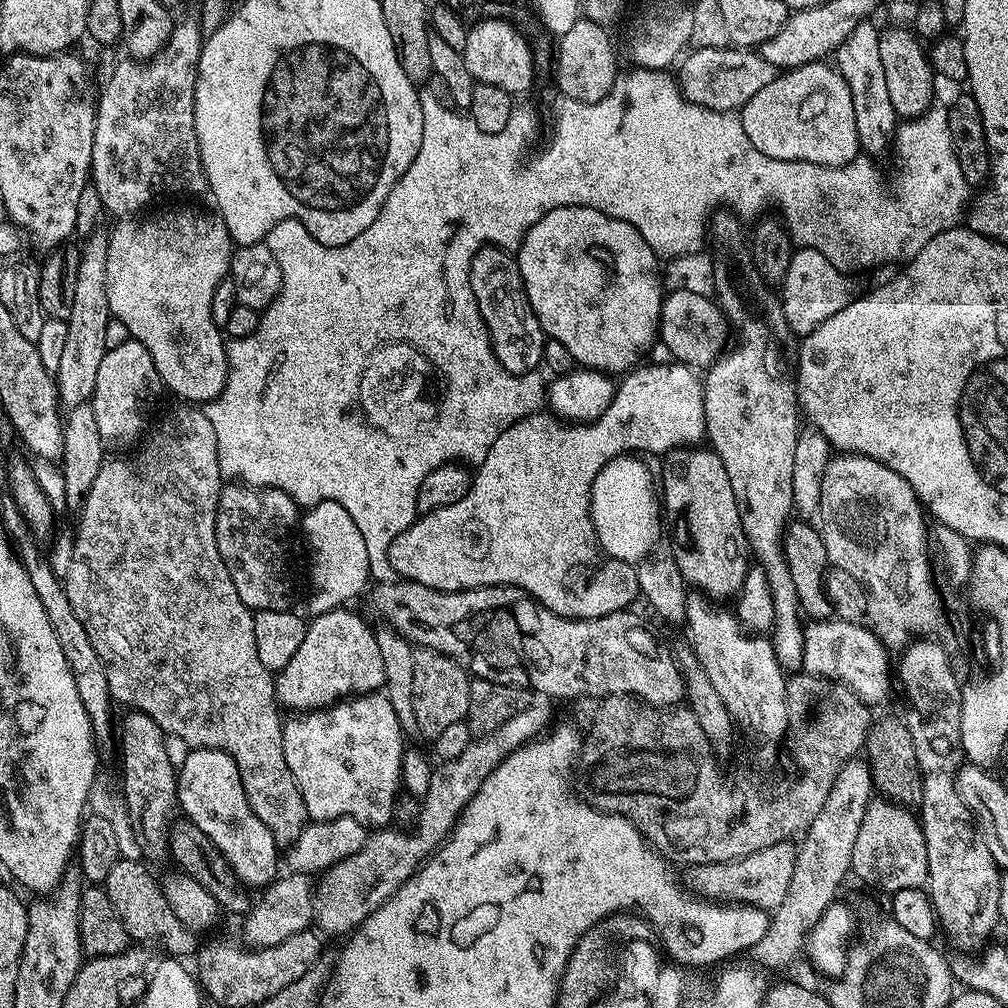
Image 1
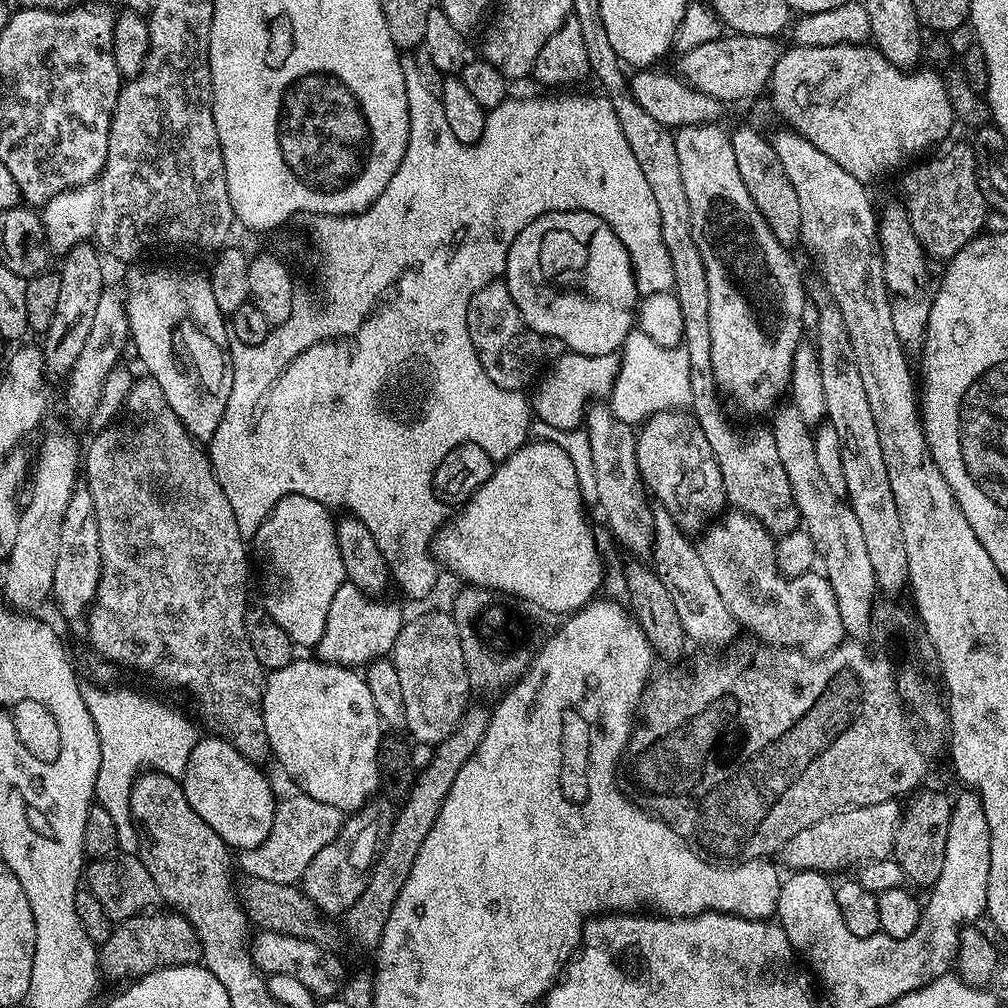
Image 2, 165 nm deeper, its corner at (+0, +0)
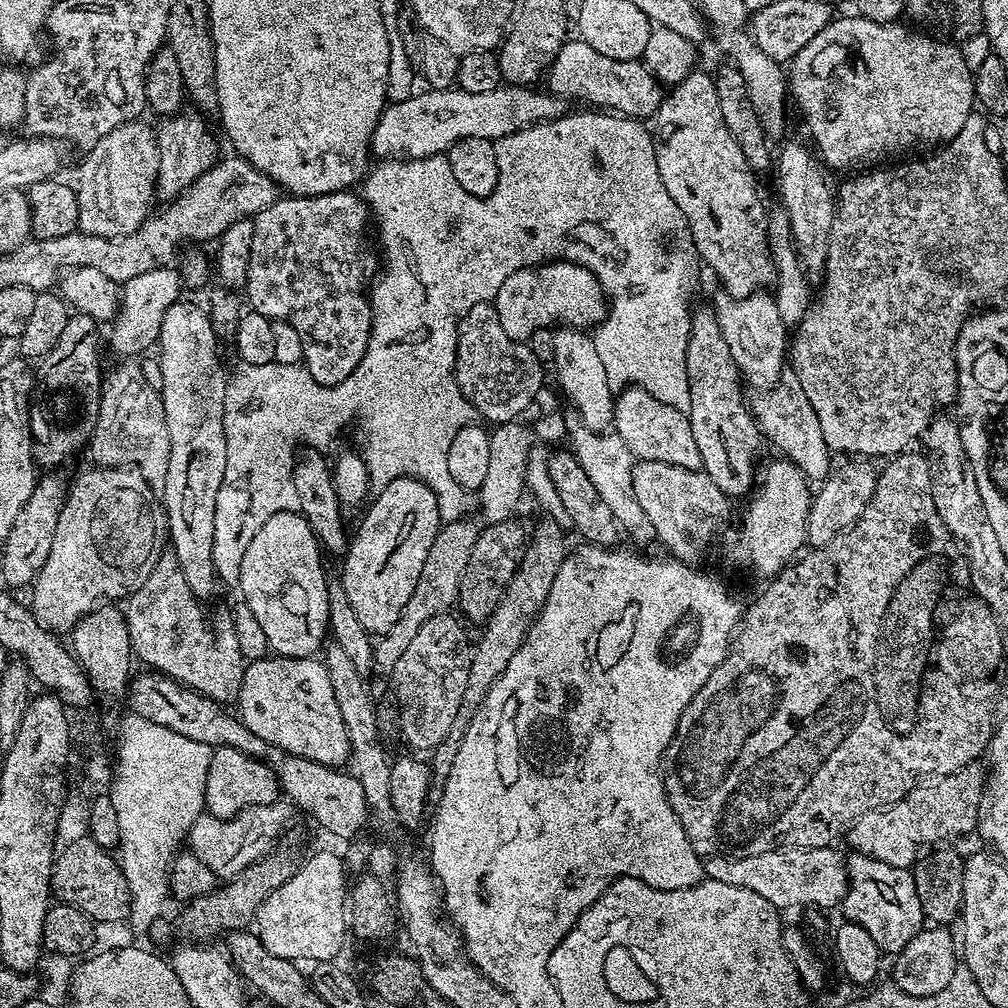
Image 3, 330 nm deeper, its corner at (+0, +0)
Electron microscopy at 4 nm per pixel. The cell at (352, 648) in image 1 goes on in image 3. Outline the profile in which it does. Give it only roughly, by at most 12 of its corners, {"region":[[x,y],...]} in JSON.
{"region":[[413,476],[363,509],[338,569],[369,634],[398,622],[442,527]]}

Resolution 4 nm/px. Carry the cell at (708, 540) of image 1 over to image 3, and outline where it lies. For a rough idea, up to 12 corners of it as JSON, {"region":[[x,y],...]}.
{"region":[[629,386],[611,427],[636,460],[700,468],[694,430],[654,394]]}

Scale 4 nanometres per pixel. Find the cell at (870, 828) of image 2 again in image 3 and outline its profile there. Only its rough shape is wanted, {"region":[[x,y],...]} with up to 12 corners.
{"region":[[980,762],[847,825],[851,851],[911,869],[977,827]]}

